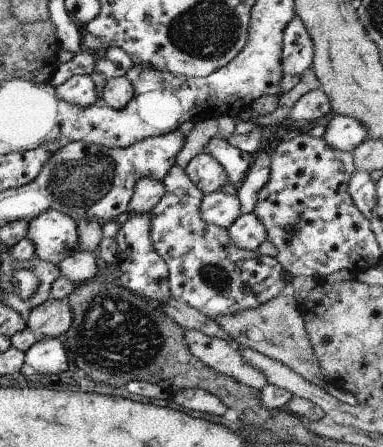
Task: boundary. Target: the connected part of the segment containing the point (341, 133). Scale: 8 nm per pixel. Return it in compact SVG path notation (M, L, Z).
M337 115L324 128L321 137L330 147L340 151L355 150L366 138L365 127L354 118Z

